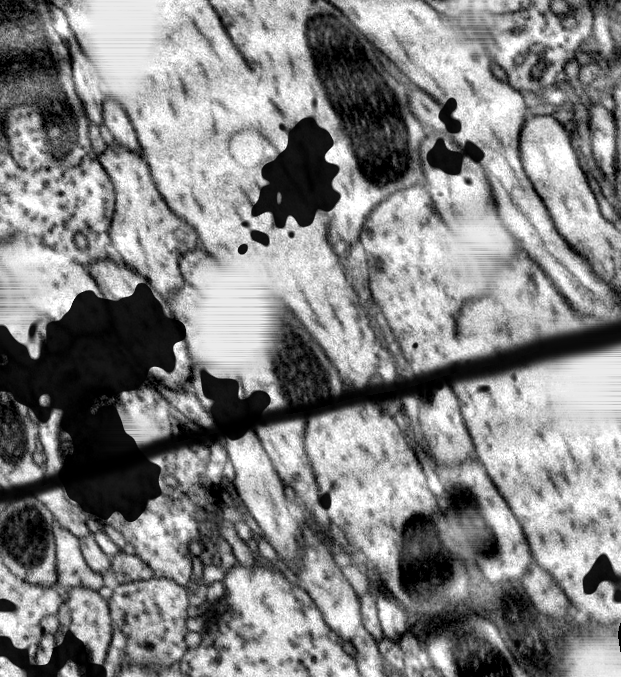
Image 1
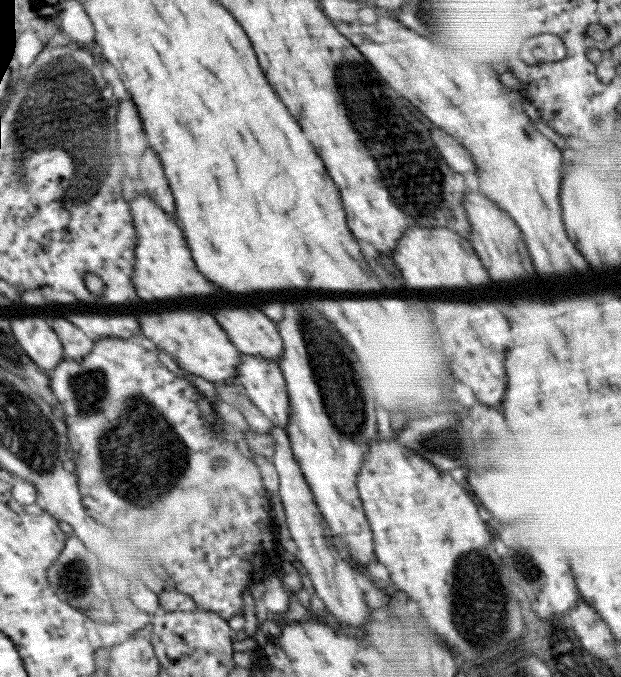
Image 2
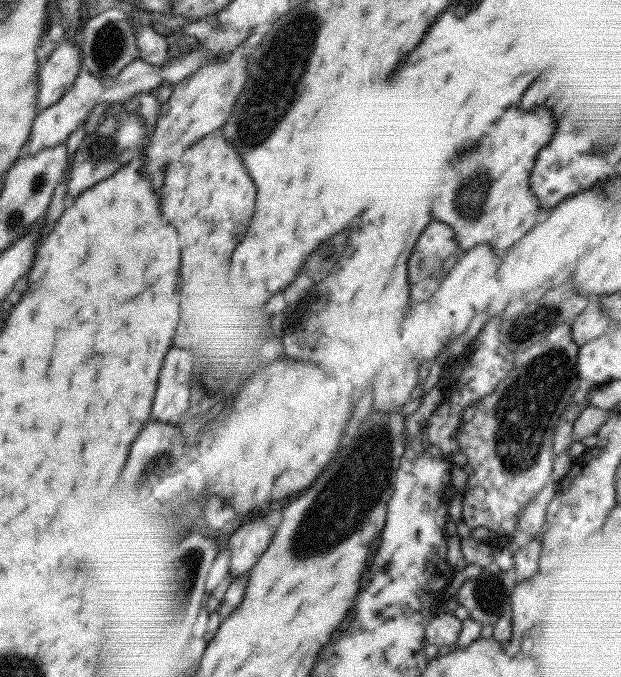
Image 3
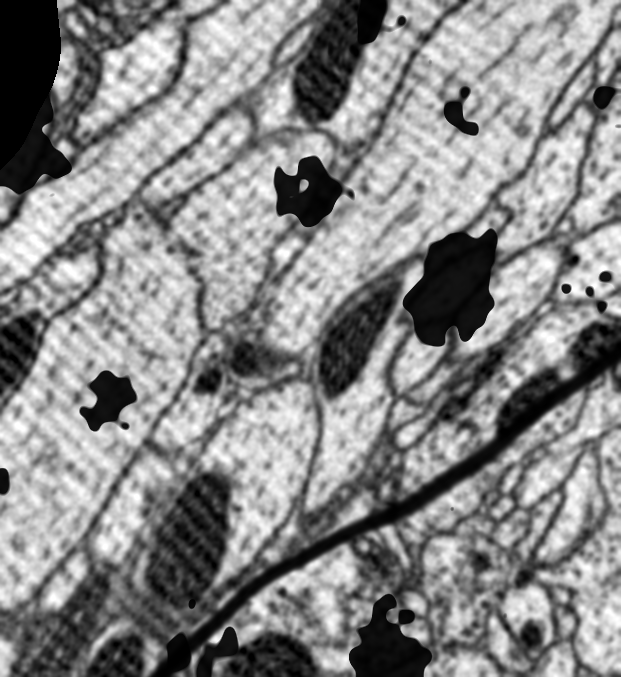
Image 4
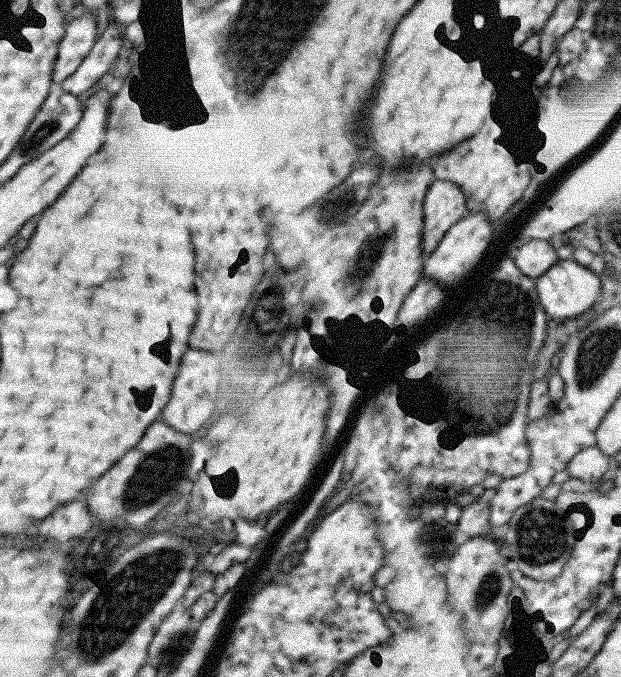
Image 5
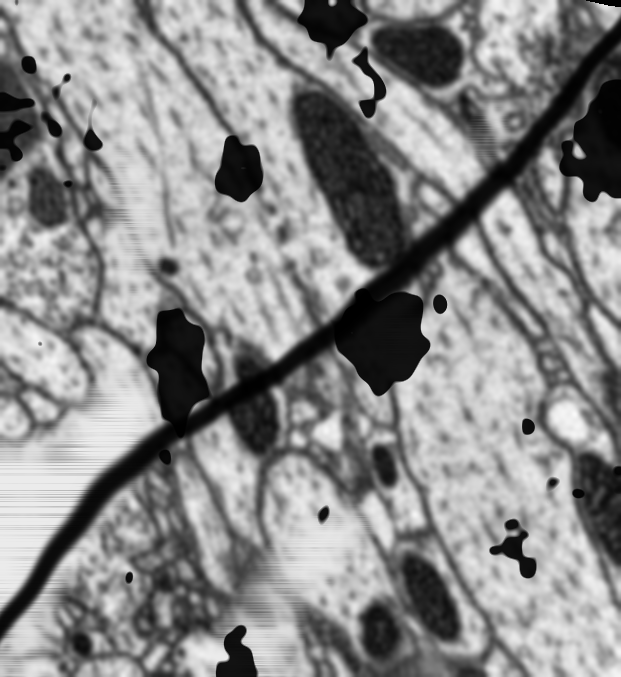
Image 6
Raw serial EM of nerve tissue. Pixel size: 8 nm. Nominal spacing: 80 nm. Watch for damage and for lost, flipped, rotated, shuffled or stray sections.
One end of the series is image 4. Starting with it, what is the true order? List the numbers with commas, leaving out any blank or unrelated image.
4, 2, 1, 6, 5, 3

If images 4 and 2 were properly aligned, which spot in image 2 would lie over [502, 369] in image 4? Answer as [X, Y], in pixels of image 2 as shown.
[190, 408]

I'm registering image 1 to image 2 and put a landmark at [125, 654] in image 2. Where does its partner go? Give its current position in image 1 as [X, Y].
[78, 622]

